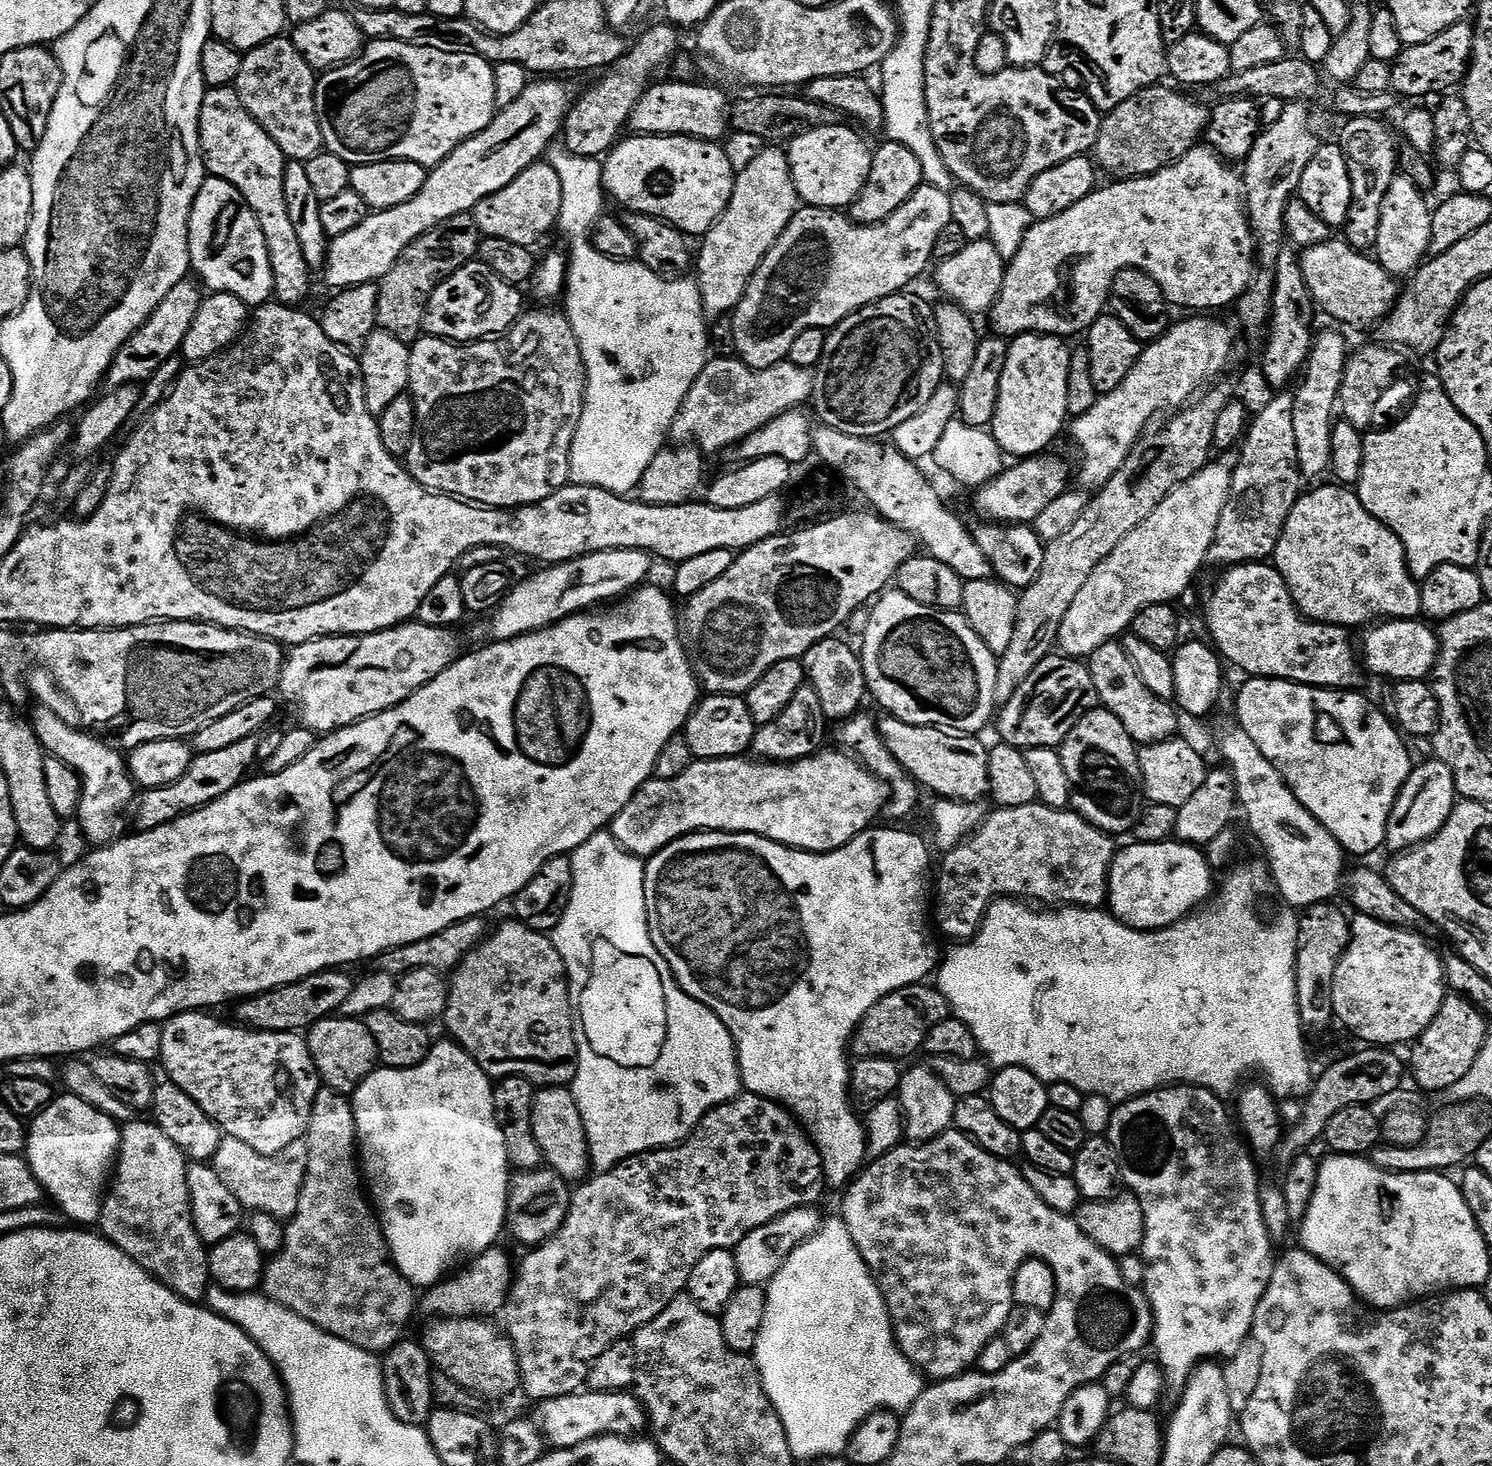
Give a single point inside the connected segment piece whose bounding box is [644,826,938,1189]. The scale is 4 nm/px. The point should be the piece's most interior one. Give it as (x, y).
(790, 950)

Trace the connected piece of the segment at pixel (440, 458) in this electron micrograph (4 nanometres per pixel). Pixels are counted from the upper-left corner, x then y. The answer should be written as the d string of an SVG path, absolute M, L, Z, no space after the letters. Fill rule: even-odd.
M540 306L537 312L525 311L507 332L495 338L458 344L424 334L410 346L412 353L408 392L416 407L416 433L406 457L406 467L423 488L430 488L434 492L442 492L445 496L455 496L474 504L482 504L486 508L521 508L550 498L550 494L554 494L569 483L570 450L574 442L574 434L578 430L578 422L582 418L584 395L588 389L588 375L584 372L582 350L578 346L578 338L570 326L567 315L560 310L551 312L548 308L551 307Z

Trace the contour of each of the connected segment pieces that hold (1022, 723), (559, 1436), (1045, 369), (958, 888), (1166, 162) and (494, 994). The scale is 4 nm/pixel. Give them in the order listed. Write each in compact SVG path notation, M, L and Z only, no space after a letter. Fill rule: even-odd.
M1053 654L1040 663L1018 686L1012 697L1002 705L995 721L1003 743L1021 750L1029 748L1059 749L1064 739L1078 726L1087 712L1097 707L1094 678L1087 663L1063 654ZM1000 716L1000 721L999 720Z
M581 1390L562 1398L550 1398L535 1405L534 1419L544 1435L545 1441L553 1449L582 1446L595 1436L630 1436L645 1431L648 1413L643 1404L631 1391L626 1392L590 1392Z
M1038 332L1023 333L1008 345L1006 370L998 386L998 406L990 425L992 436L1002 451L1012 458L1038 456L1049 451L1069 419L1066 410L1066 382L1072 352L1058 336Z
M1039 802L1030 806L996 808L984 817L983 824L954 850L943 853L940 877L934 880L934 924L952 942L971 940L993 900L1023 898L1040 906L1070 908L1105 907L1108 898L1108 875L1118 844L1113 837L1096 828L1087 818L1068 808L1051 808Z
M1153 86L1136 91L1101 119L1094 158L1097 165L1114 175L1115 179L1153 176L1158 170L1170 167L1175 160L1181 160L1190 149L1201 143L1208 129L1209 106L1187 96L1192 95L1187 91L1164 87Z
M509 918L505 924L500 924L491 929L488 935L478 947L451 973L448 986L448 1005L442 1017L442 1024L448 1027L447 1035L455 1043L471 1054L474 1062L486 1073L489 1078L503 1078L505 1076L521 1076L526 1078L531 1084L537 1086L568 1086L576 1079L576 1038L578 1035L578 1024L574 1019L574 996L570 991L568 982L568 971L562 962L562 954L554 946L551 935L534 930L530 926L520 923L515 918Z

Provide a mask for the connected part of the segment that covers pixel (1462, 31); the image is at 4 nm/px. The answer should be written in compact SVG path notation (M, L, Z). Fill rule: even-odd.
M1468 20L1450 26L1450 30L1442 30L1430 42L1409 44L1401 51L1392 65L1392 87L1401 98L1407 96L1432 96L1447 93L1455 86L1463 85L1464 77L1468 75L1468 66L1472 62L1472 47L1474 46L1475 27Z

